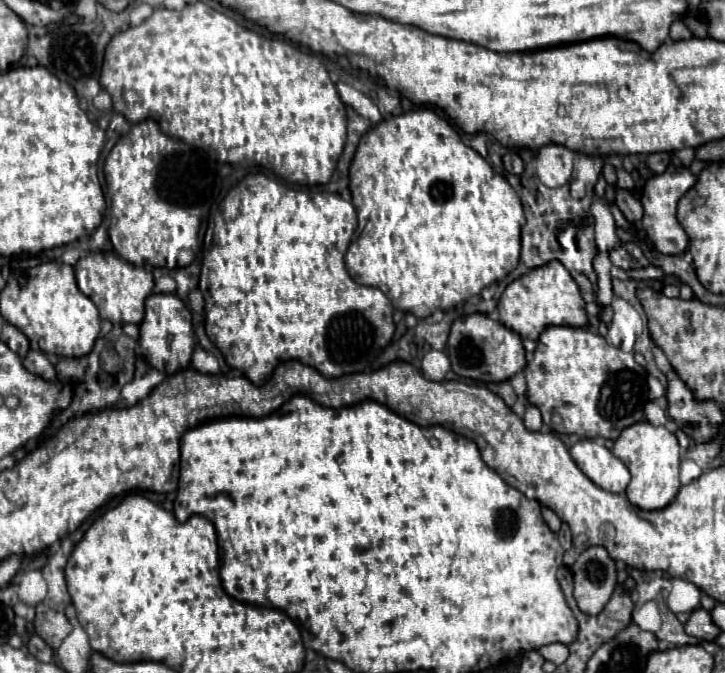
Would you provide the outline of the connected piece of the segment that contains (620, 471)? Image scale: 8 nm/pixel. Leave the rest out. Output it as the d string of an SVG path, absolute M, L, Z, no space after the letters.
M581 439L569 449L577 467L599 487L611 493L625 493L631 475L629 469L605 447L593 439Z

